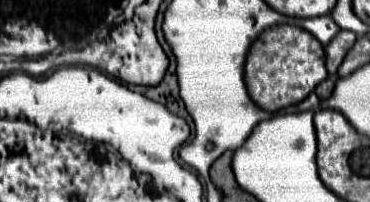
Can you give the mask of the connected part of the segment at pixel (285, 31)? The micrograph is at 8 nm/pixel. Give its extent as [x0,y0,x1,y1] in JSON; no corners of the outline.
[245,24,327,112]

